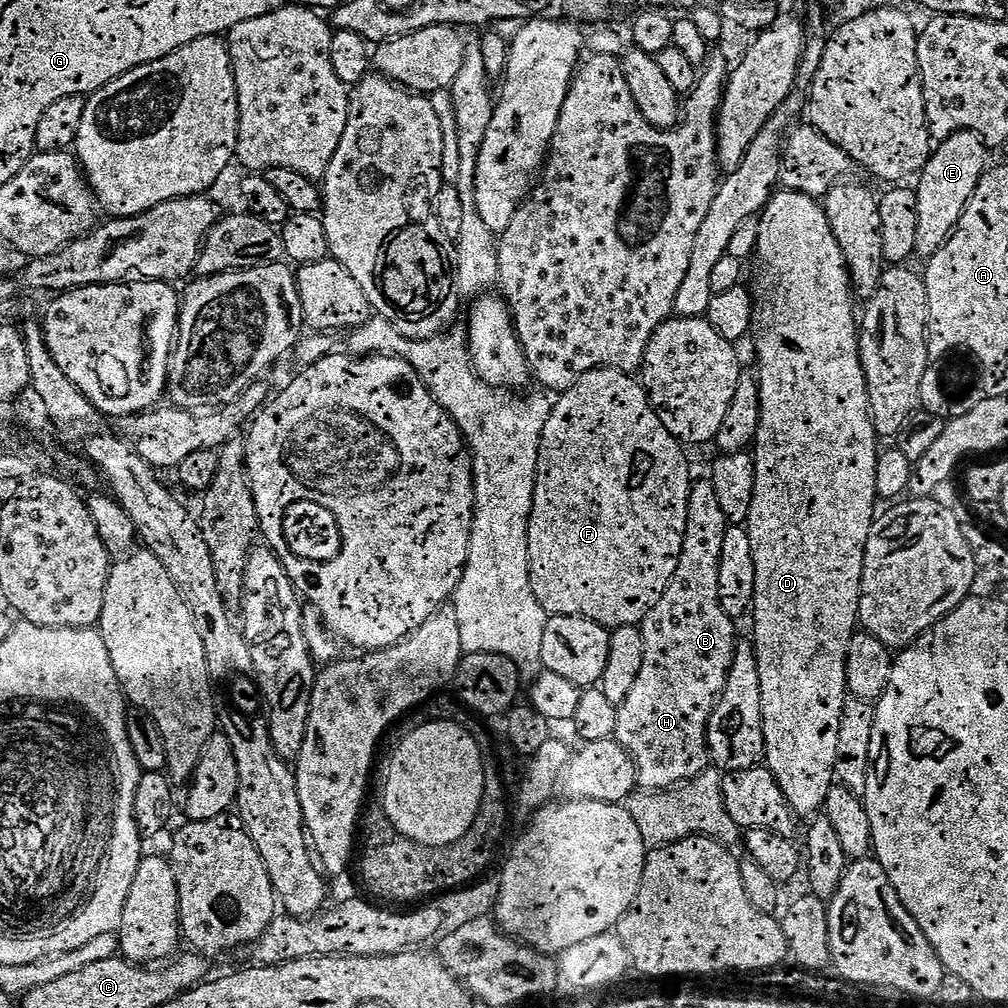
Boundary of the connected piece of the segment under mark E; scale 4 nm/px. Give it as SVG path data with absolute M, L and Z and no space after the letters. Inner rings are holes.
M955 132L935 145L923 172L919 173L920 185L914 188L918 202L917 257L932 257L951 236L986 171L984 152L986 145L975 132Z

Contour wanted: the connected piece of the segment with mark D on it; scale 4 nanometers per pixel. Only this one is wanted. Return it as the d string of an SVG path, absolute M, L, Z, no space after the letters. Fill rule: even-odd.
M780 190L773 195L772 199L764 208L758 217L760 223L760 233L756 236L756 276L757 280L750 284L752 295L752 326L751 335L756 335L756 352L760 355L760 368L758 367L758 379L760 382L760 425L757 428L756 439L754 441L754 467L756 470L756 481L754 482L754 498L750 502L750 514L748 515L748 523L746 525L750 534L750 550L754 554L754 566L756 567L756 577L754 578L754 598L750 609L750 629L751 635L754 637L754 647L756 649L756 661L758 662L758 674L760 675L759 684L762 686L762 706L764 707L764 760L766 766L774 774L774 778L778 782L778 786L782 786L782 794L786 794L786 802L792 807L797 817L812 818L823 809L826 802L826 794L834 786L834 773L836 770L836 759L840 751L838 750L838 730L840 729L840 719L844 713L844 702L849 695L848 683L846 682L846 650L848 644L852 641L854 633L858 628L860 619L860 583L862 582L862 574L864 573L864 551L866 550L866 542L870 538L870 530L872 529L872 521L878 515L878 497L876 495L876 457L878 455L878 447L876 441L878 435L875 430L875 422L872 421L872 411L868 409L868 383L864 377L864 367L860 361L860 334L858 331L858 312L852 309L852 292L854 296L854 281L852 275L848 273L848 263L842 254L842 246L838 246L838 238L834 238L834 230L830 226L828 216L824 212L824 205L817 197L807 196L806 194L798 194L797 192L789 192Z

